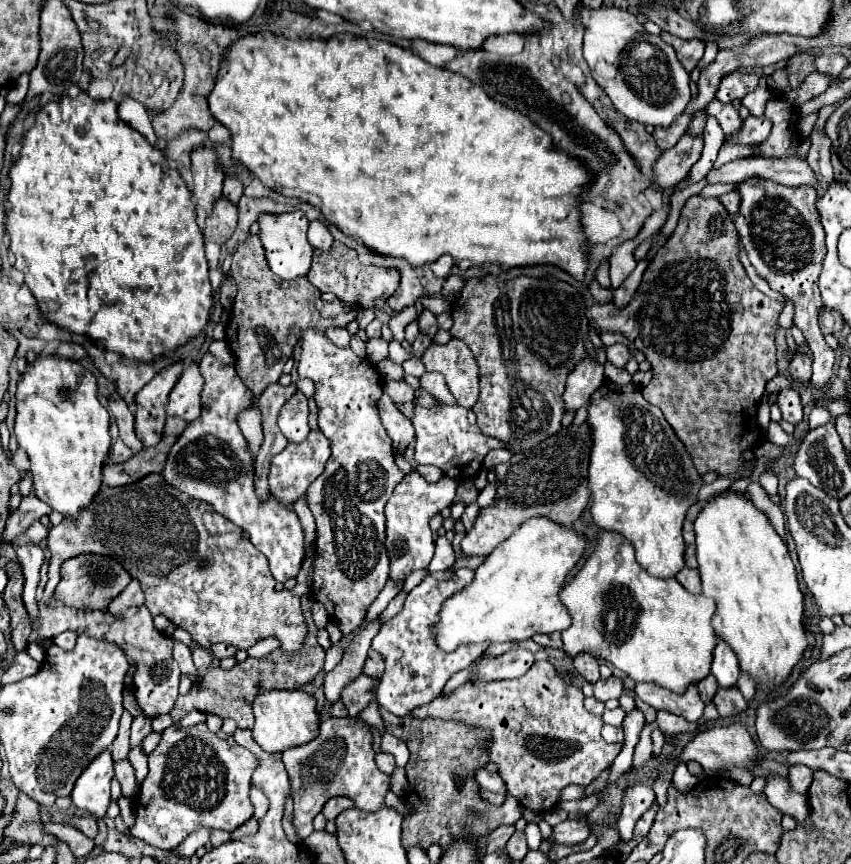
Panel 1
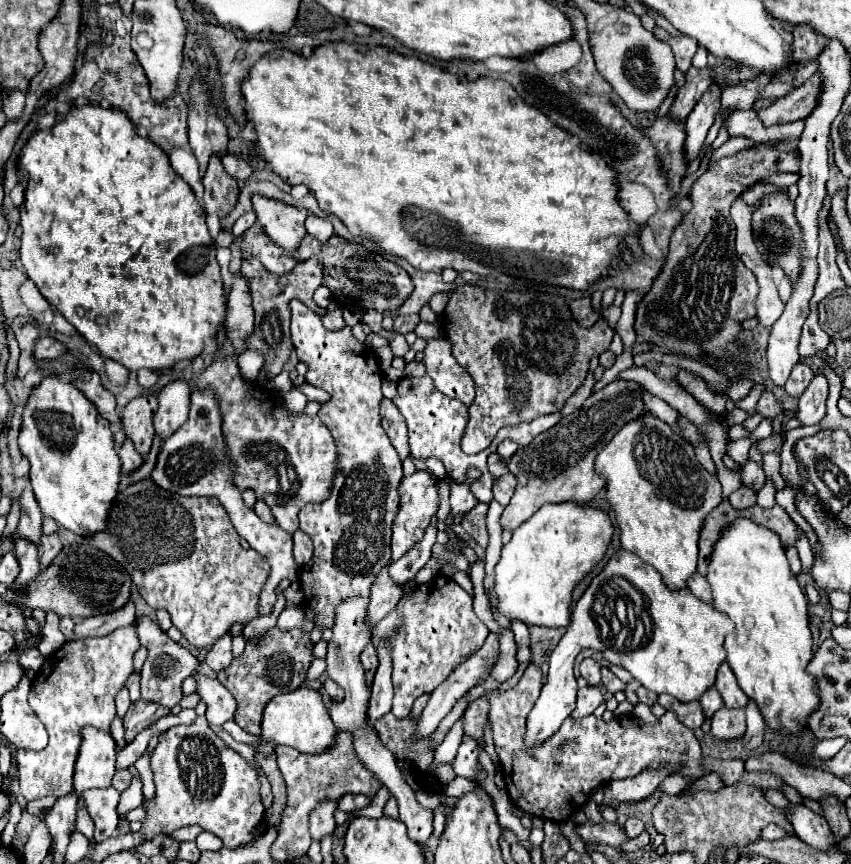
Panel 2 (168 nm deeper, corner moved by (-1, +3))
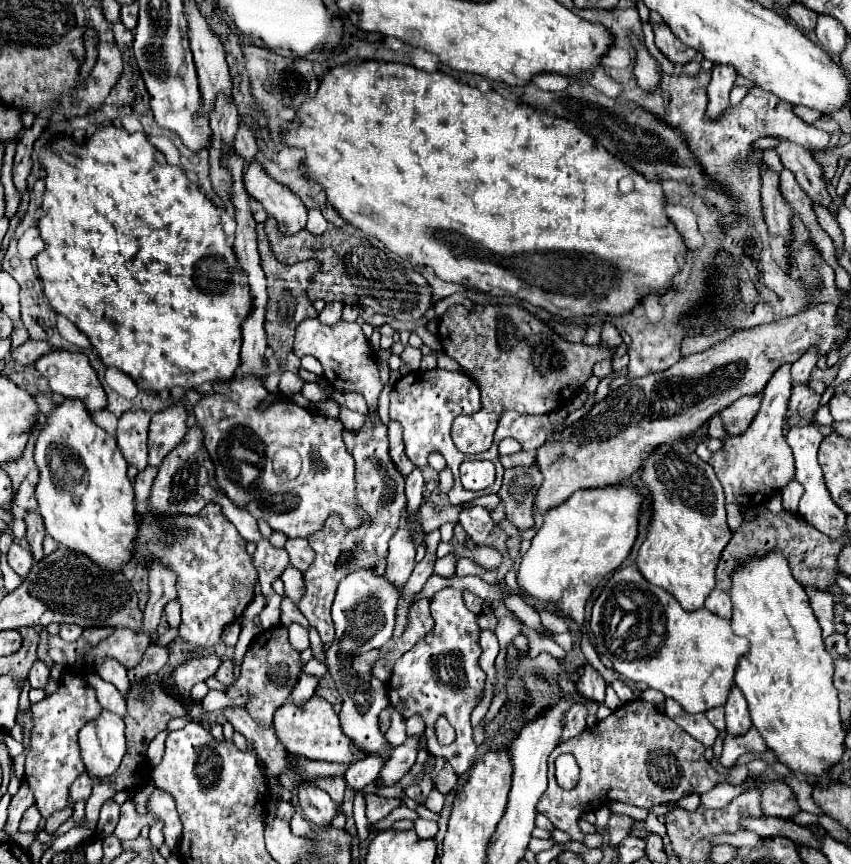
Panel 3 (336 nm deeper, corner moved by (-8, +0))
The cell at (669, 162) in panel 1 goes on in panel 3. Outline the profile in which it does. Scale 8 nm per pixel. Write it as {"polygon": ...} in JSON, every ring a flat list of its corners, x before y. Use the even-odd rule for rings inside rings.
{"polygon":[[715,65,711,69,711,83,707,87,709,105,705,111,705,119,709,123,719,119,719,115,723,115,723,111,729,107,729,91,735,85,735,77,737,77,737,73,733,67]]}

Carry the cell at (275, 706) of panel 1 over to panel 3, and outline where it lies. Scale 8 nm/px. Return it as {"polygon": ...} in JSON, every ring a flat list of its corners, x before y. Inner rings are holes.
{"polygon":[[313,695,301,705,295,705,293,701,283,703,275,711,273,731,275,731,275,737,281,741,281,745,289,753,297,753,307,759,329,761,329,763,355,763,361,759,361,749,355,747,353,741,341,731,339,717,333,711,331,703,319,695]]}

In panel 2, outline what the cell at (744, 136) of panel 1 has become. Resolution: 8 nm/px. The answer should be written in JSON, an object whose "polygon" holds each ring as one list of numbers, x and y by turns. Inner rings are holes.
{"polygon":[[816,72,802,86,794,88,784,100,776,100,776,104,758,110,758,116,768,126,808,118,818,104,820,90,822,90,822,76,820,72]]}

